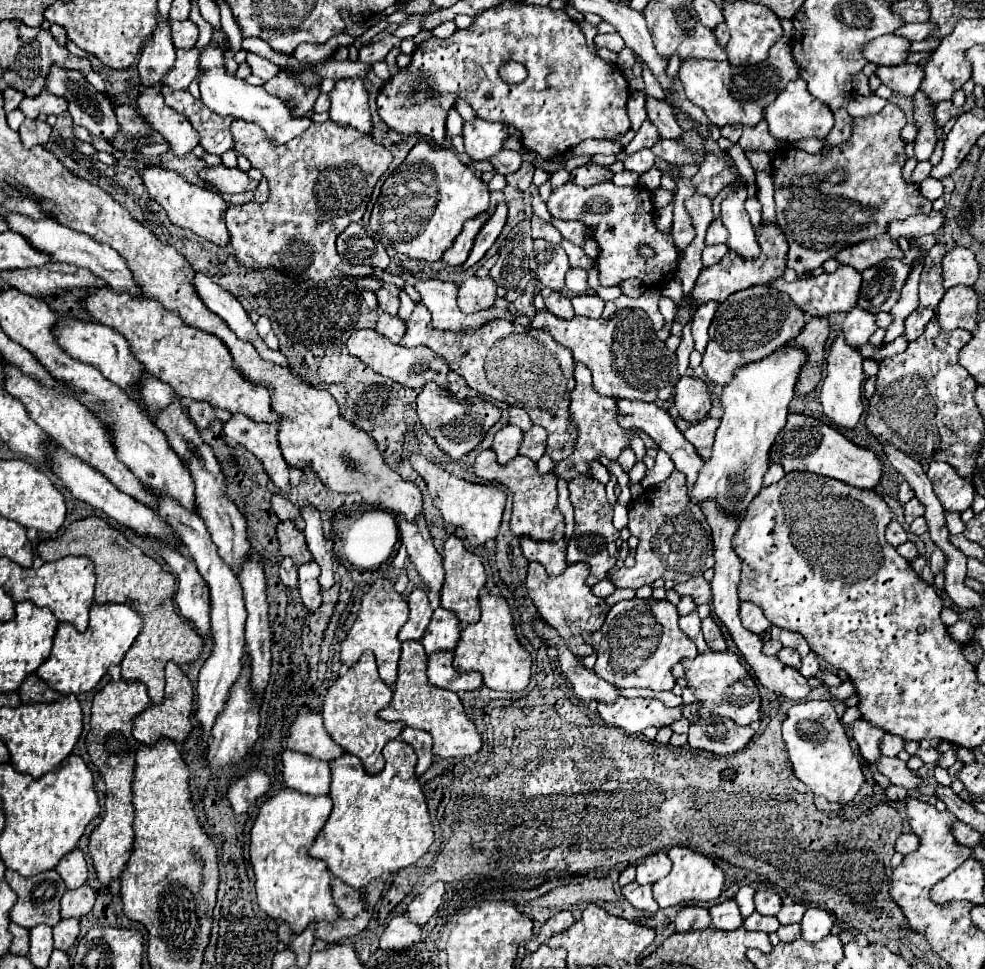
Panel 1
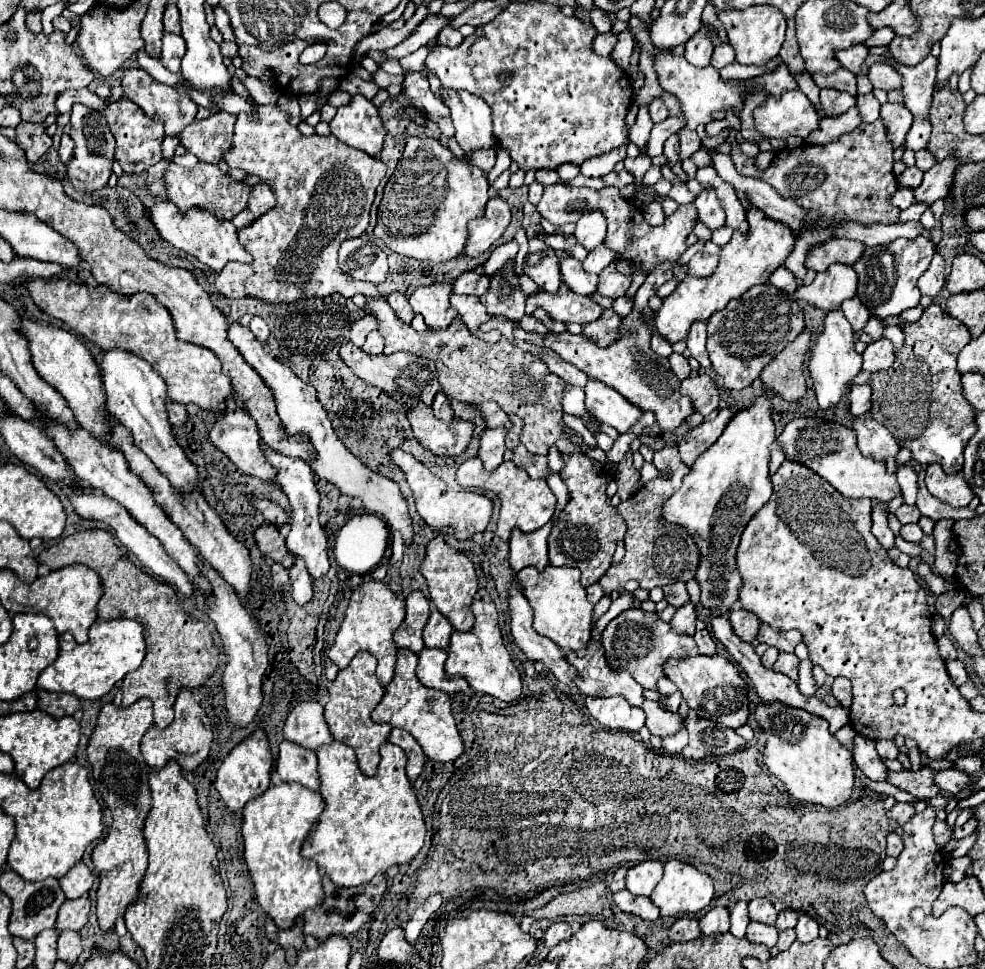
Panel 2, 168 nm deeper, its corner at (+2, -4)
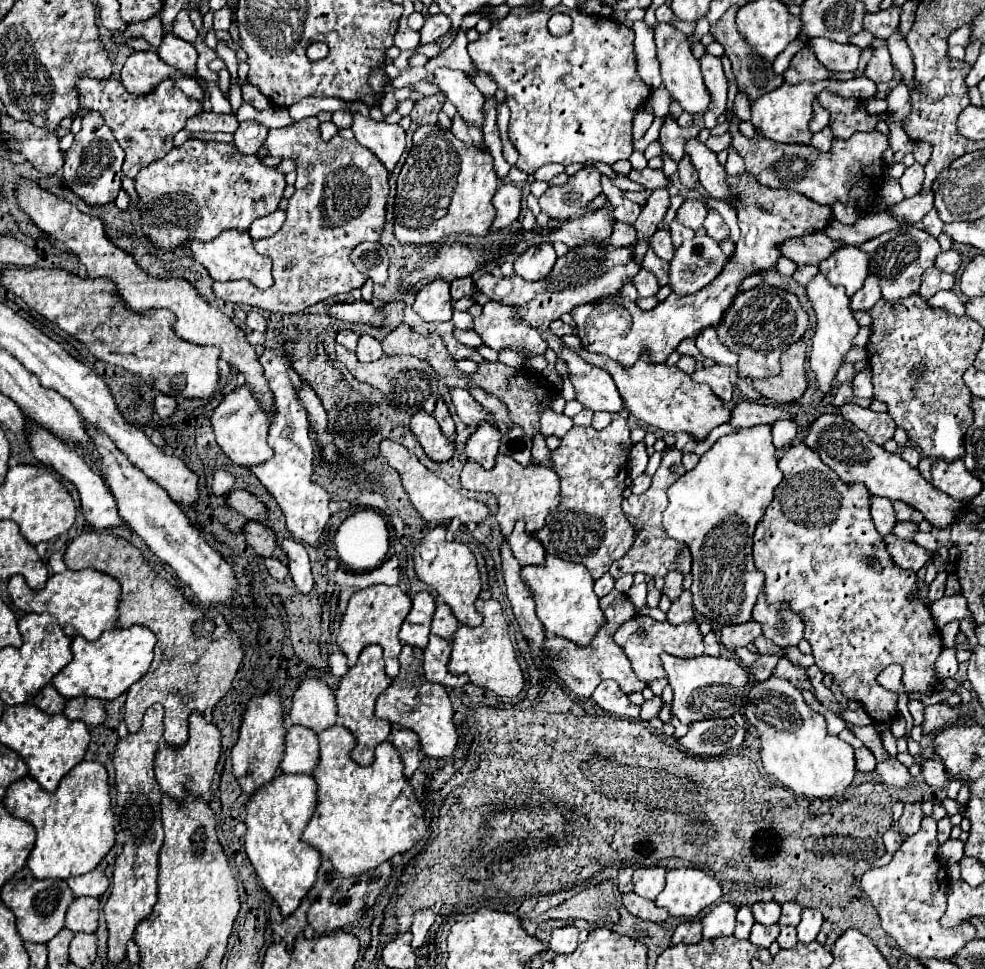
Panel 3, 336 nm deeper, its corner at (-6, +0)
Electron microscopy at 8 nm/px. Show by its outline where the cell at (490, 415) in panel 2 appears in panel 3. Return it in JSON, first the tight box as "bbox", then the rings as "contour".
{"bbox":[449,388,491,426],"contour":[[[449,388],[451,400],[455,404],[455,412],[465,426],[475,426],[481,420],[489,420],[491,416],[473,400],[473,396],[465,388]]]}

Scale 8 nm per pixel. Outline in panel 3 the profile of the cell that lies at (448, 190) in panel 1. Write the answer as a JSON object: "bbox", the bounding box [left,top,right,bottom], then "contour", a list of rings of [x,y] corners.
{"bbox":[395,124,521,244],"contour":[[[439,124],[419,126],[413,134],[413,148],[409,150],[409,156],[397,178],[395,196],[397,240],[409,244],[439,242],[461,234],[487,236],[489,228],[493,232],[509,228],[521,212],[521,190],[513,184],[501,184],[497,190],[497,182],[499,178],[493,170],[493,158],[489,150],[485,150],[479,144],[461,142],[459,138],[453,136],[449,128],[441,128]]]}

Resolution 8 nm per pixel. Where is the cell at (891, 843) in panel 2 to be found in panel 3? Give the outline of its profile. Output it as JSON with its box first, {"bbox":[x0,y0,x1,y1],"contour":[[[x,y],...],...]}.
{"bbox":[883,830,903,854],"contour":[[[887,830],[883,834],[883,844],[885,844],[885,850],[889,854],[895,854],[895,850],[901,846],[901,842],[903,842],[903,836],[899,832],[895,832],[895,830]]]}

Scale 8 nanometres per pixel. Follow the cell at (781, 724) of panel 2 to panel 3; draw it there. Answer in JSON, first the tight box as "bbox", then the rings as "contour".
{"bbox":[743,676,853,798],"contour":[[[775,676],[755,684],[749,690],[743,714],[745,722],[755,728],[761,740],[761,762],[765,772],[777,778],[783,786],[791,788],[795,794],[809,798],[835,796],[853,782],[853,748],[837,736],[825,732],[827,728],[823,716],[805,704],[801,692],[793,684]]]}

